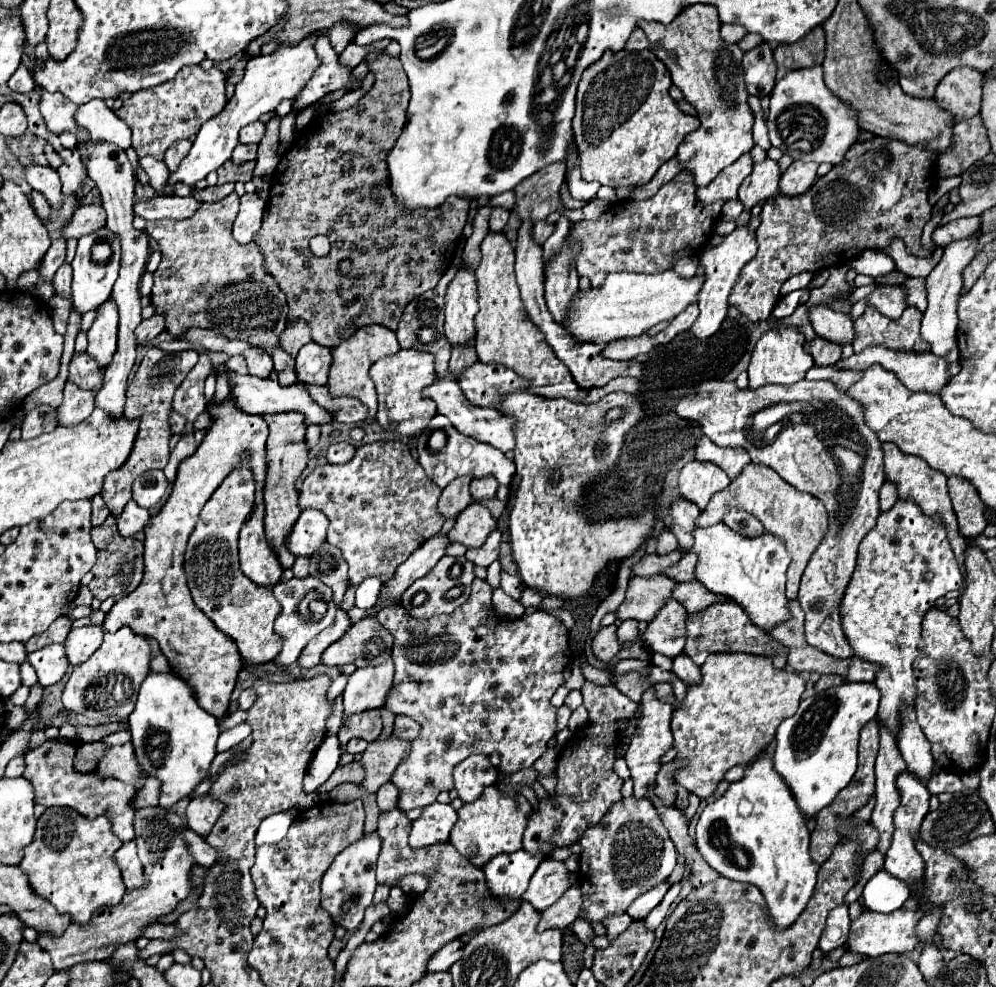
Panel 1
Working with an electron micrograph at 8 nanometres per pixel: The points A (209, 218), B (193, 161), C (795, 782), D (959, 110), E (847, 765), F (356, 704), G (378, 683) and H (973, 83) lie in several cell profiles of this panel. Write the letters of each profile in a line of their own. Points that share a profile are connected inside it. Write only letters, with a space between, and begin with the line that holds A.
A
B
C E
D H
F G

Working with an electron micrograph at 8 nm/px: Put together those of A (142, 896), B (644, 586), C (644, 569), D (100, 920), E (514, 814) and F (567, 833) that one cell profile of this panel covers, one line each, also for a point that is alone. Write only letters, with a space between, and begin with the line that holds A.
A D
B
C
E
F

